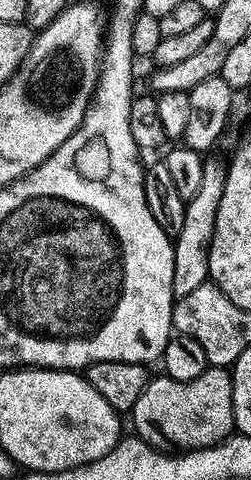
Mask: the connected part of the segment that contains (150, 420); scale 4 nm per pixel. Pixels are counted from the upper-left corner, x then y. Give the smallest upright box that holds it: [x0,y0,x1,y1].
[138,385,235,452]

